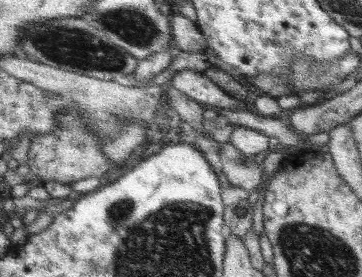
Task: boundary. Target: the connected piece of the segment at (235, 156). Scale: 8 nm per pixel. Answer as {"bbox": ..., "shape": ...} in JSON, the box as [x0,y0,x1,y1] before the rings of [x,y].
{"bbox":[218,141,261,193],"shape":[[[230,141],[220,145],[218,157],[230,186],[251,193],[261,184],[261,169],[253,156],[243,155]]]}

